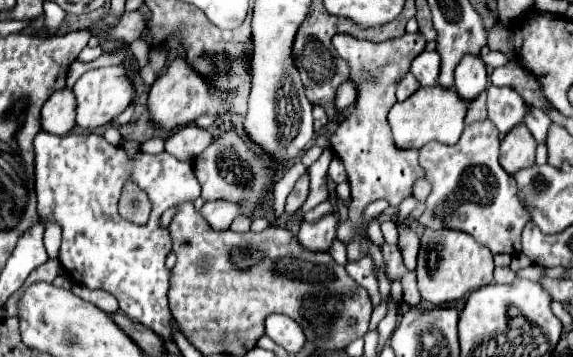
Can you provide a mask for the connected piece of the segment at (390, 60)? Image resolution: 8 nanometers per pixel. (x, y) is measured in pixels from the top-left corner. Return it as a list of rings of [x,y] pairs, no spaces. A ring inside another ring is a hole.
[[[404,33],[402,37],[388,39],[384,43],[372,43],[372,41],[354,41],[350,35],[336,35],[332,39],[332,45],[336,53],[348,63],[350,77],[356,85],[358,97],[356,105],[340,121],[340,127],[330,137],[330,145],[334,153],[340,157],[340,161],[346,167],[348,183],[352,191],[352,205],[348,209],[348,221],[352,223],[354,235],[350,243],[346,245],[348,261],[360,261],[362,257],[370,257],[378,267],[382,267],[382,255],[380,249],[364,237],[364,221],[362,211],[368,203],[376,199],[388,199],[392,207],[398,207],[402,199],[412,195],[412,183],[416,179],[424,177],[424,169],[418,165],[418,151],[402,151],[396,149],[392,143],[390,125],[386,121],[386,115],[390,107],[396,103],[396,85],[404,79],[404,75],[410,71],[410,63],[414,57],[418,57],[424,51],[426,39],[420,33]]]

